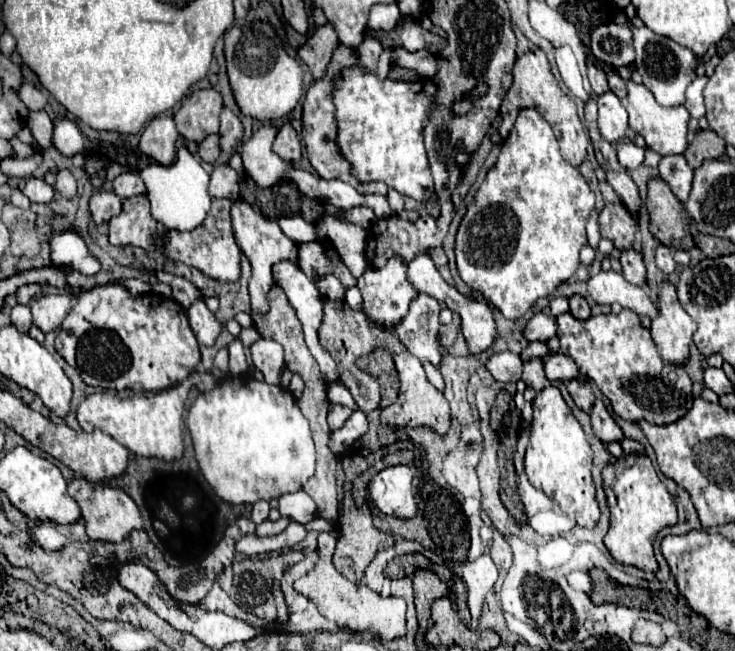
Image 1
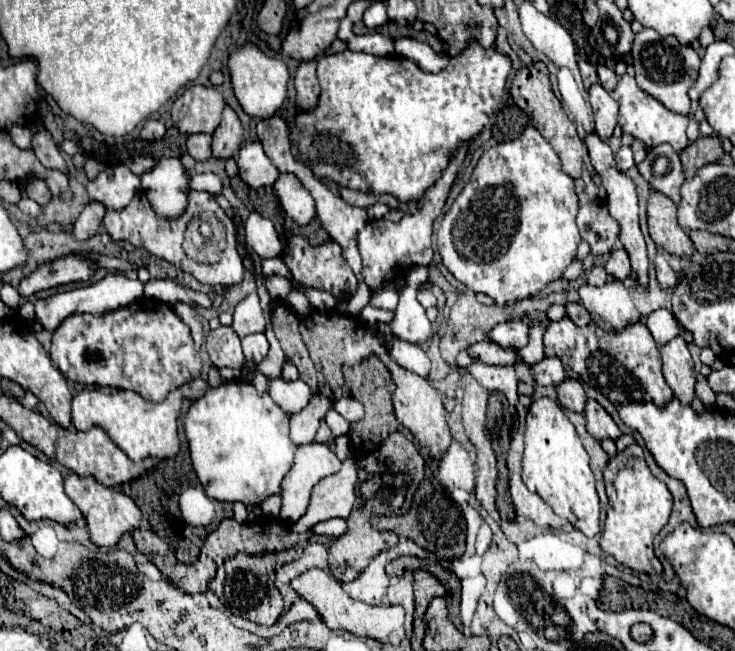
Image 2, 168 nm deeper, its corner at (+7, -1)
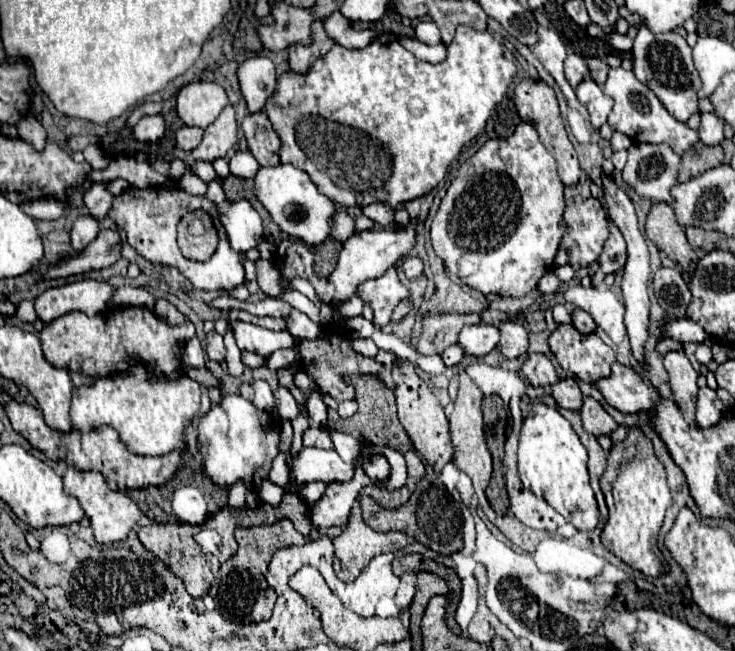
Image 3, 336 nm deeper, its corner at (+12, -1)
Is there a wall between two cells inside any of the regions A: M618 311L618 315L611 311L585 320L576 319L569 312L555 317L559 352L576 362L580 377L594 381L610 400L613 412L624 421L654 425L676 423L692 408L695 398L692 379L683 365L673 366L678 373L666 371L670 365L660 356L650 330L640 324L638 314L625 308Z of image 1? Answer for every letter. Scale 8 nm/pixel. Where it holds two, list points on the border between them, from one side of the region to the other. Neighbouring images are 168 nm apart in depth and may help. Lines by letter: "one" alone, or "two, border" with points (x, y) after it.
A: one

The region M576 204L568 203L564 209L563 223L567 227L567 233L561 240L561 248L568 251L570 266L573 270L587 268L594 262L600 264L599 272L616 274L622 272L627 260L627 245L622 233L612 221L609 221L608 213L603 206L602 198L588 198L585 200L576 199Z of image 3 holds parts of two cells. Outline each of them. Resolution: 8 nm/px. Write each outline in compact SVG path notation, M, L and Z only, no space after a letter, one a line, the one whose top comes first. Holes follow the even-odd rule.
M588 198L585 200L576 199L576 204L568 203L567 208L564 209L563 223L567 227L567 233L563 240L561 240L561 248L568 251L570 257L570 266L573 270L580 270L580 268L587 268L596 262L603 250L604 244L609 237L609 216L603 206L602 198Z
M609 221L609 237L597 260L600 264L599 272L616 274L622 272L627 260L627 245L622 233L612 221Z

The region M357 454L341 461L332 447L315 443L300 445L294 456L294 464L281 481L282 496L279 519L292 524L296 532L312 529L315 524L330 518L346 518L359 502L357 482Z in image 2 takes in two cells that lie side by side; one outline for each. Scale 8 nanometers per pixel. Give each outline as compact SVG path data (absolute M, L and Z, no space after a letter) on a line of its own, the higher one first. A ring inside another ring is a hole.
M313 441L311 444L298 446L295 451L294 464L287 475L283 477L283 481L281 481L282 506L278 516L279 519L292 525L298 522L301 516L305 515L314 486L327 476L337 473L341 466L342 461L337 458L337 455L329 445Z
M357 454L342 461L337 473L318 482L311 491L305 515L292 525L296 532L312 529L315 524L330 518L346 518L359 502Z

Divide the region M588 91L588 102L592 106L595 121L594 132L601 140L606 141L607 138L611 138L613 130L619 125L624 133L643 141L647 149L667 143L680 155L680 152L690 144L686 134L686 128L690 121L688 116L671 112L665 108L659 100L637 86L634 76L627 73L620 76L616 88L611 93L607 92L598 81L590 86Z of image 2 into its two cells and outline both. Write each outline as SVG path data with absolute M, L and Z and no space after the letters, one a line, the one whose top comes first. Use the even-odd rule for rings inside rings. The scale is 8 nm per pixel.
M627 73L620 76L616 88L610 95L618 103L618 125L621 130L635 139L643 141L647 149L667 143L680 155L680 152L690 144L686 134L686 128L690 121L688 116L671 112L665 108L659 100L637 86L634 76Z
M598 81L588 91L588 102L592 106L595 121L594 132L601 140L606 141L612 137L613 130L618 126L618 103Z

